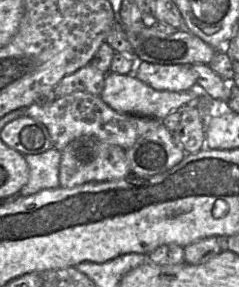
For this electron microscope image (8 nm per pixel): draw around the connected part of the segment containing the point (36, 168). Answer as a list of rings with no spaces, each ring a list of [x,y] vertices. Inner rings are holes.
[[[50,148],[40,154],[24,155],[29,167],[27,183],[20,189],[20,196],[29,196],[43,189],[55,189],[59,184],[61,152]]]

